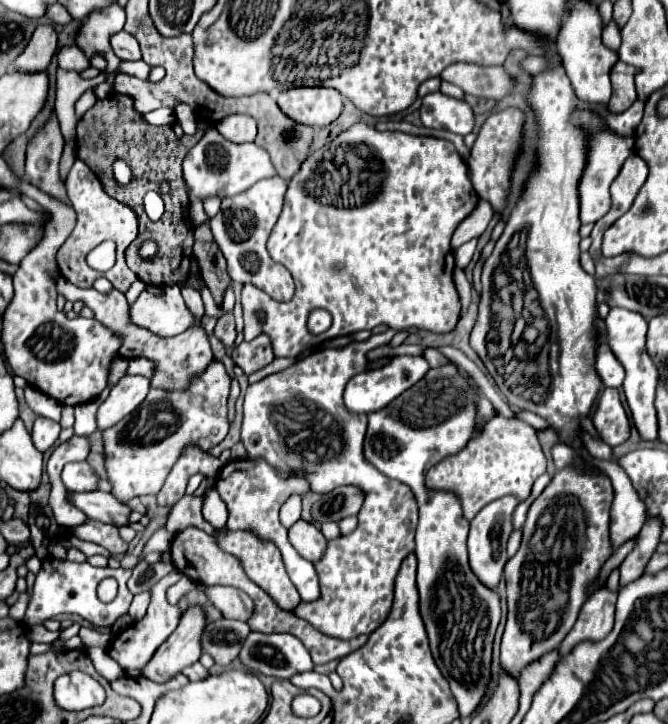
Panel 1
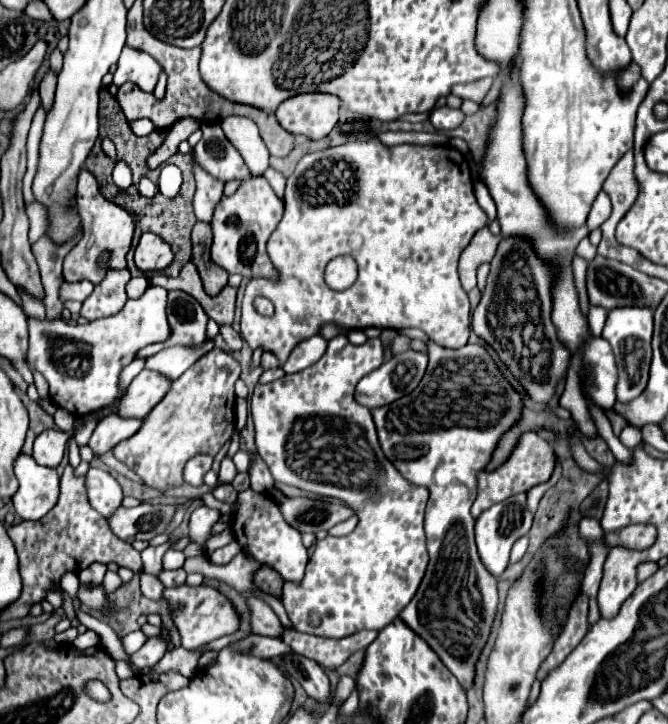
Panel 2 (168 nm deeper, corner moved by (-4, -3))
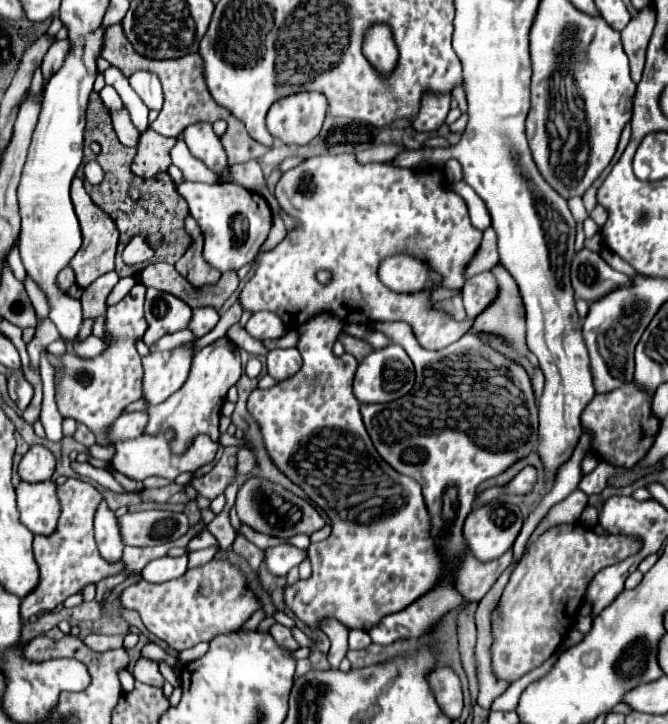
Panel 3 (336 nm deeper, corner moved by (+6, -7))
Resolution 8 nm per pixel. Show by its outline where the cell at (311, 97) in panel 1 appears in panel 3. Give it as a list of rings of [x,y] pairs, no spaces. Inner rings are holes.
[[[296,93],[276,101],[266,117],[272,137],[288,145],[306,145],[322,129],[328,101],[322,93]]]

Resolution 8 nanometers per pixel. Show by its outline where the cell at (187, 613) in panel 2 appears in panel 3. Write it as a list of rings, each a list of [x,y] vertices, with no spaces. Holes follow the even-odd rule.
[[[216,559],[198,569],[186,571],[182,577],[178,577],[174,581],[166,581],[166,583],[140,581],[136,585],[130,585],[120,593],[118,599],[126,609],[136,609],[142,617],[142,623],[148,627],[148,631],[152,631],[156,637],[166,641],[176,651],[190,649],[190,647],[198,645],[200,641],[212,641],[218,635],[232,633],[232,631],[240,629],[254,611],[260,609],[254,593],[250,589],[246,589],[246,585],[244,585],[242,573],[236,567],[232,567],[230,563],[216,561]]]

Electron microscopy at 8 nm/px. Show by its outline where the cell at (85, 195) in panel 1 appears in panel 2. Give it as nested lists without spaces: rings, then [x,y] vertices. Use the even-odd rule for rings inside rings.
[[[82,169],[80,177],[78,177],[76,203],[78,203],[78,211],[80,211],[80,217],[84,223],[84,237],[64,257],[64,279],[72,281],[72,283],[82,281],[82,279],[88,279],[92,283],[100,283],[106,277],[108,269],[124,269],[126,267],[126,253],[130,251],[134,221],[128,211],[124,211],[116,203],[108,201],[100,193],[100,187],[98,187],[94,175],[88,173],[86,169]],[[102,253],[110,253],[110,257],[104,265],[100,265]]]

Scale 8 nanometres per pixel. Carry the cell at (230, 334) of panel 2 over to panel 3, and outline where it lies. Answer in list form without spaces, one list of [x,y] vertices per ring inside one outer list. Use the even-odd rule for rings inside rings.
[[[206,307],[206,309],[194,309],[192,313],[194,315],[192,315],[192,321],[190,321],[188,329],[192,329],[196,337],[202,337],[202,335],[210,333],[216,327],[218,319],[220,319],[220,315],[214,309],[210,309],[210,307]]]

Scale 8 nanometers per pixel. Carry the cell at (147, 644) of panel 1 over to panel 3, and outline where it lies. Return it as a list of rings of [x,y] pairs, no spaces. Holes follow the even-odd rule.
[[[140,657],[136,661],[134,677],[136,677],[136,681],[148,683],[148,685],[156,685],[156,687],[162,687],[162,683],[164,683],[162,673],[158,671],[158,663],[152,661],[152,659],[146,659],[146,657]]]

